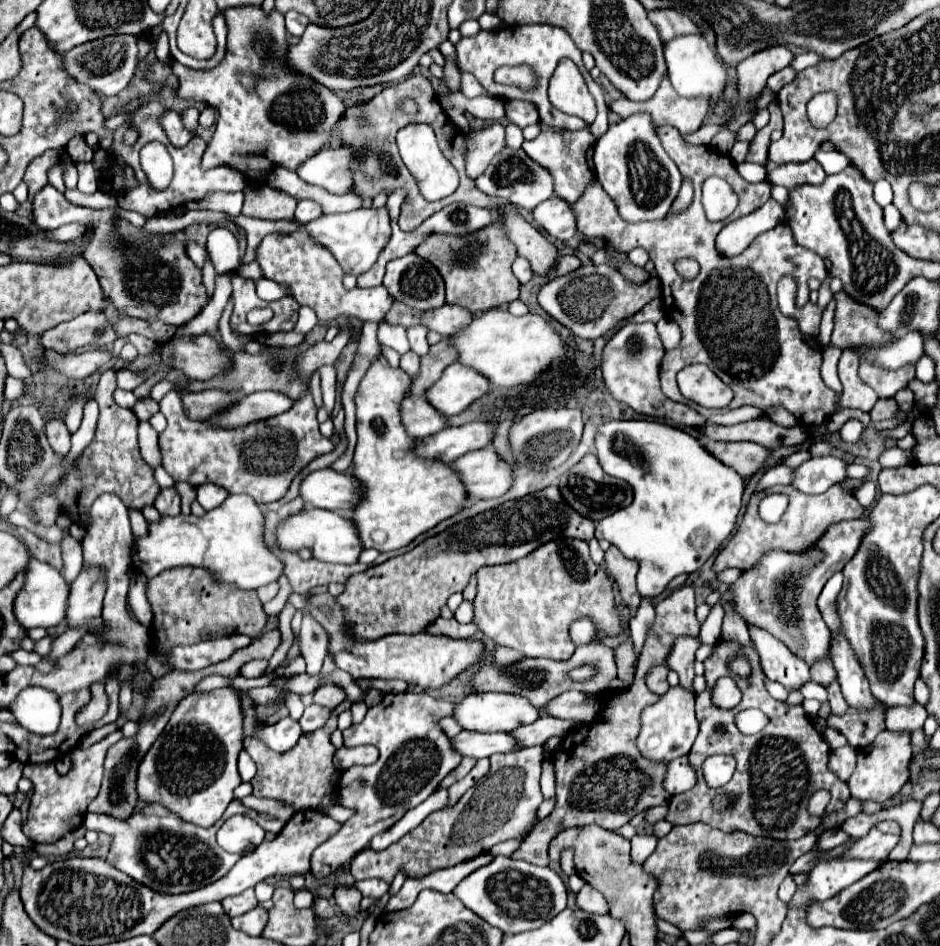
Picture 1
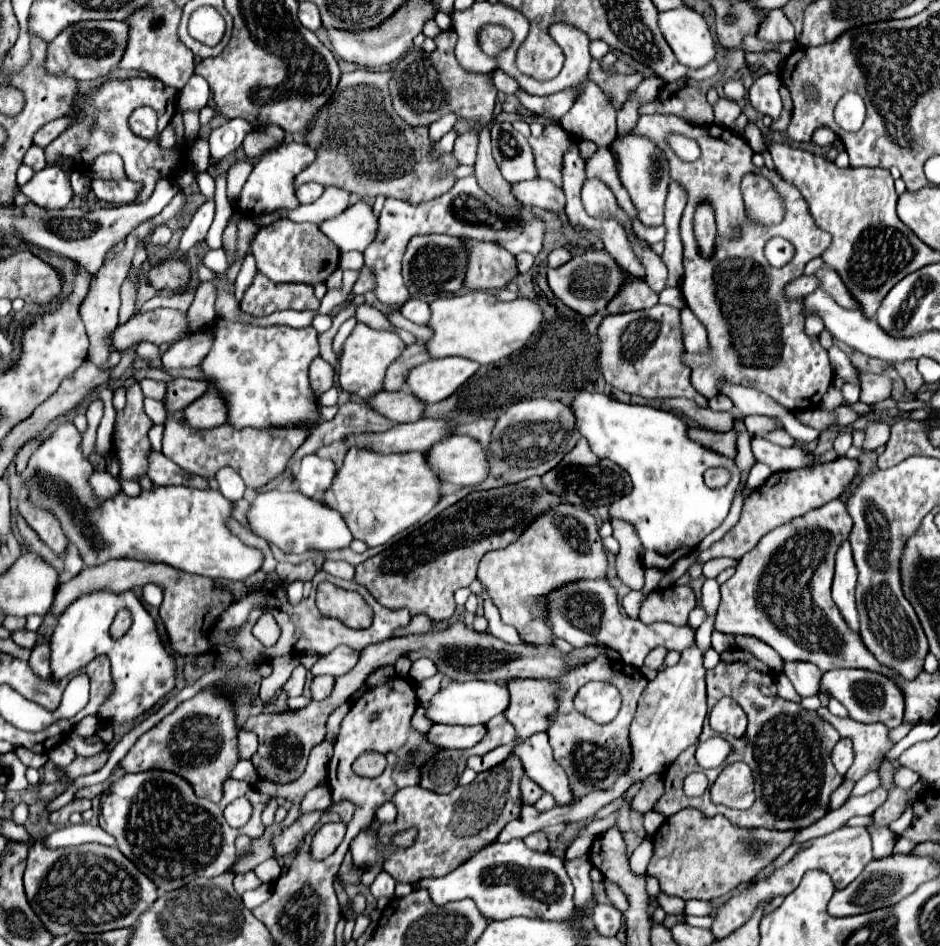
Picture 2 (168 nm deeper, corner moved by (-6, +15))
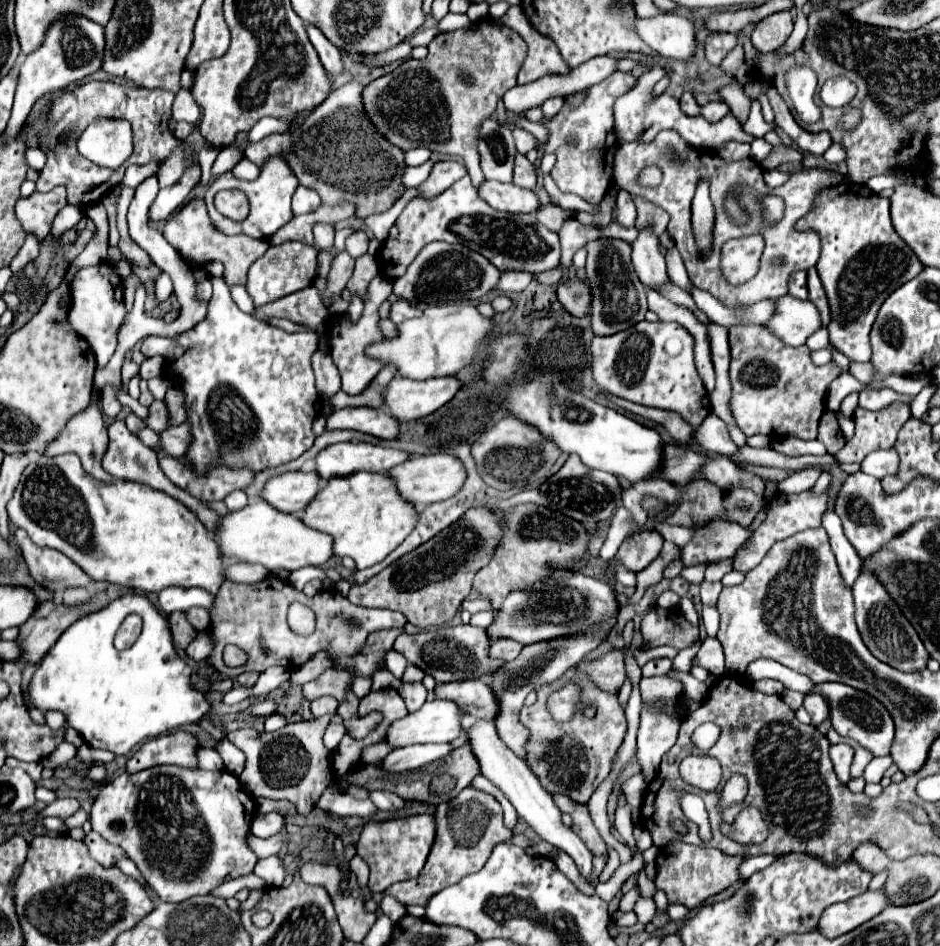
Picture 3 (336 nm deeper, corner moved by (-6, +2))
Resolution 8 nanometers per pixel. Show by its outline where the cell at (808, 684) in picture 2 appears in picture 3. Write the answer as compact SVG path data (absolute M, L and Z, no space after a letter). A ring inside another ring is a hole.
M810 693L804 699L804 709L810 713L812 725L818 725L820 721L824 721L828 717L828 707L826 707L824 699L820 695L816 695L816 693Z

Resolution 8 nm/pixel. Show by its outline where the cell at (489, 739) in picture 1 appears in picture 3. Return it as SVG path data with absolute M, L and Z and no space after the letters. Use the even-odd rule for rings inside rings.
M426 743L426 745L410 745L410 747L400 747L394 749L384 761L382 761L382 769L386 771L408 771L408 769L416 769L422 767L426 763L444 759L452 753L452 745L450 743Z

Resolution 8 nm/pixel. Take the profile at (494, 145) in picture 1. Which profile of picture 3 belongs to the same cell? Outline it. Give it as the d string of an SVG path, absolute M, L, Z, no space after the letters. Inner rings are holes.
M438 161L430 173L430 177L420 185L420 191L426 199L440 195L444 189L448 189L454 181L468 175L464 165L460 161Z

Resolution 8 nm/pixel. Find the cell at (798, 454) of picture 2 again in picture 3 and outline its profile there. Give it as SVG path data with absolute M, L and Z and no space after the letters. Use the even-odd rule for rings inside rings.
M710 413L710 417L706 417L706 421L696 429L694 443L700 443L704 449L726 457L732 457L740 451L738 445L730 439L726 423L718 419L714 413Z

